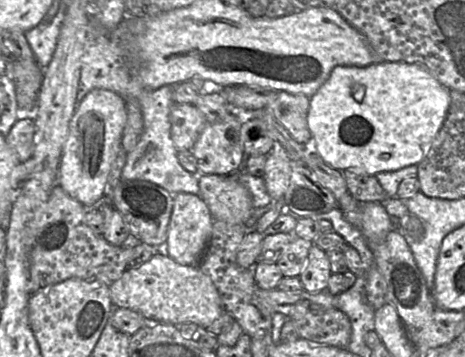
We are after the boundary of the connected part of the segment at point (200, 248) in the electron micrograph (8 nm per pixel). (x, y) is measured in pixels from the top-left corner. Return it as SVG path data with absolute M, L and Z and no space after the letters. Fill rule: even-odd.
M191 193L174 195L174 206L170 218L167 241L158 248L181 265L198 264L212 235L214 218L203 198Z

